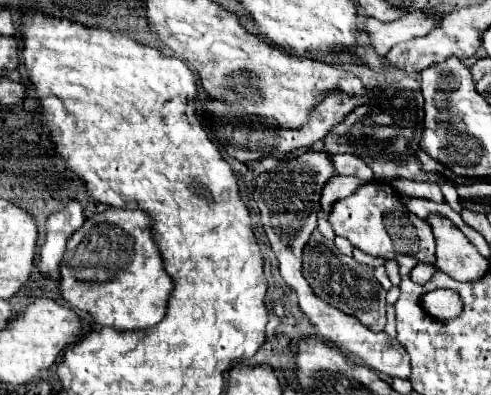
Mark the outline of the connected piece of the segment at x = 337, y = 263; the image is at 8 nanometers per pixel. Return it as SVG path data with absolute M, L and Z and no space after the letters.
M316 229L310 237L310 243L304 249L304 269L302 269L306 281L316 291L320 299L330 303L332 307L356 315L366 327L374 331L382 331L386 325L386 289L376 281L374 267L354 263L354 259L342 255L336 247L326 245L324 237Z

